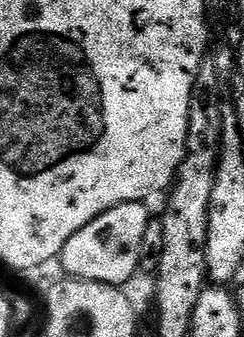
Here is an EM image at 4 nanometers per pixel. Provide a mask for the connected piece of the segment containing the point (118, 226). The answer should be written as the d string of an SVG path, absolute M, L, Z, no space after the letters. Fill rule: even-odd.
M128 201L119 207L111 207L99 215L83 231L71 235L63 247L59 264L66 269L70 278L78 281L94 281L118 287L124 286L139 273L139 251L143 247L143 235L151 220L148 204Z

